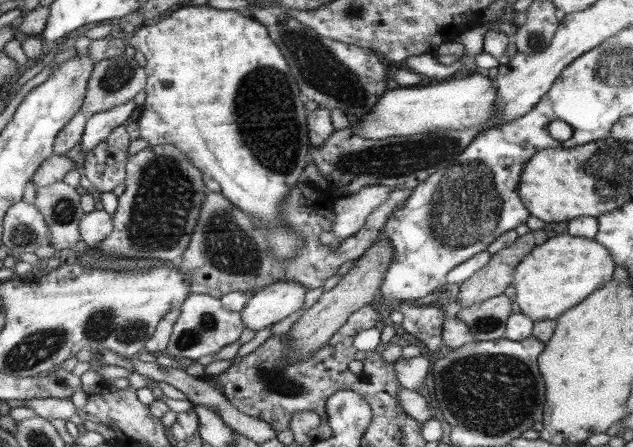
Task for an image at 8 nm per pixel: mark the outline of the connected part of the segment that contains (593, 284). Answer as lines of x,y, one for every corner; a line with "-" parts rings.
569,233
548,239
533,248
516,267
512,283
516,311
534,322
557,320
571,306
580,304
589,294
613,280
615,267
609,250
595,239
570,236

